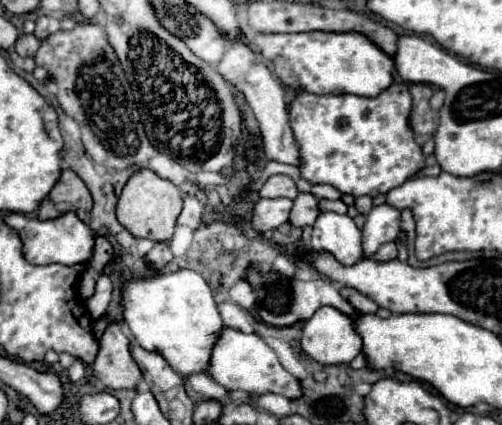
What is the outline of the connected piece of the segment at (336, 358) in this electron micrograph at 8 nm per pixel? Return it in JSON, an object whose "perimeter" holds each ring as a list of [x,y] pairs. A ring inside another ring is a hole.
{"perimeter":[[[320,307],[314,313],[314,317],[304,323],[300,345],[302,345],[302,351],[314,361],[318,361],[320,365],[350,363],[362,350],[362,340],[355,331],[354,320],[343,313],[334,313],[332,307]],[[326,309],[330,311],[328,319],[326,319]]]}

